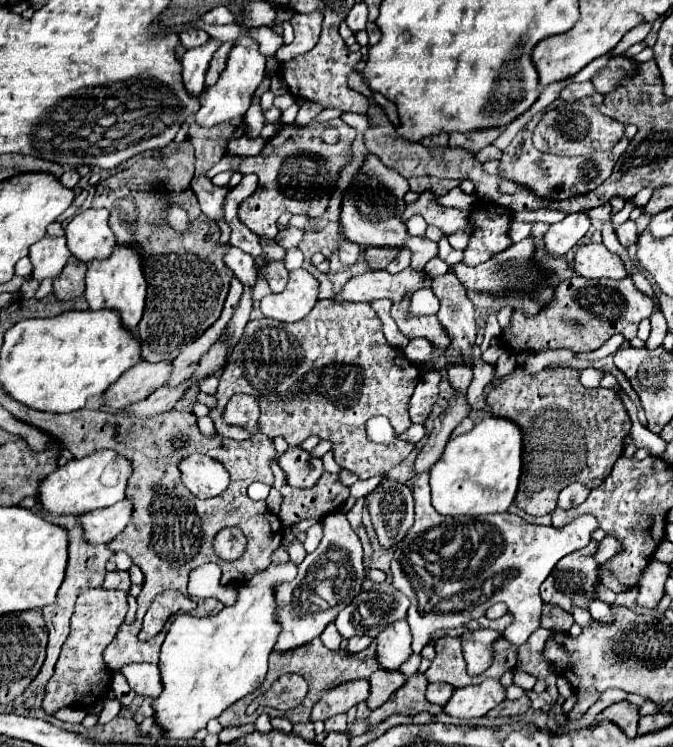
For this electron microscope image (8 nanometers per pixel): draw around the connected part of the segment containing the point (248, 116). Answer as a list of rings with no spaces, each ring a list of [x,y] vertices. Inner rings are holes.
[[[254,96],[252,98],[252,104],[248,108],[248,112],[244,114],[244,120],[248,124],[248,136],[258,136],[260,130],[264,128],[264,114],[262,114],[262,106],[260,106],[260,100]]]

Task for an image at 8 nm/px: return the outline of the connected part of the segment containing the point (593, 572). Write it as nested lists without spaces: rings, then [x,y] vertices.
[[[590,540],[590,544],[582,550],[576,550],[574,554],[568,554],[566,558],[562,558],[552,574],[542,582],[540,586],[540,596],[544,604],[552,604],[552,606],[560,606],[564,612],[572,612],[572,608],[584,608],[588,610],[588,604],[596,598],[596,584],[600,582],[600,566],[594,560],[594,554],[598,550],[598,540]]]

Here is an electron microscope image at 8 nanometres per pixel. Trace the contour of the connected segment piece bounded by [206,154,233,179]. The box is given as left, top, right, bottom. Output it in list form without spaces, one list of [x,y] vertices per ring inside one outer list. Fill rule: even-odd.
[[[225,154],[220,162],[215,164],[206,174],[210,179],[212,179],[215,175],[228,171],[231,168],[231,162],[232,162],[233,156],[230,156],[228,154]]]

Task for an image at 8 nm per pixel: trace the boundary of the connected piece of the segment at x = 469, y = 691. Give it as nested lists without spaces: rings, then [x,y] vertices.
[[[484,680],[476,686],[464,686],[454,690],[452,698],[444,706],[444,712],[454,718],[480,718],[486,716],[492,708],[506,700],[506,690],[498,680]]]

